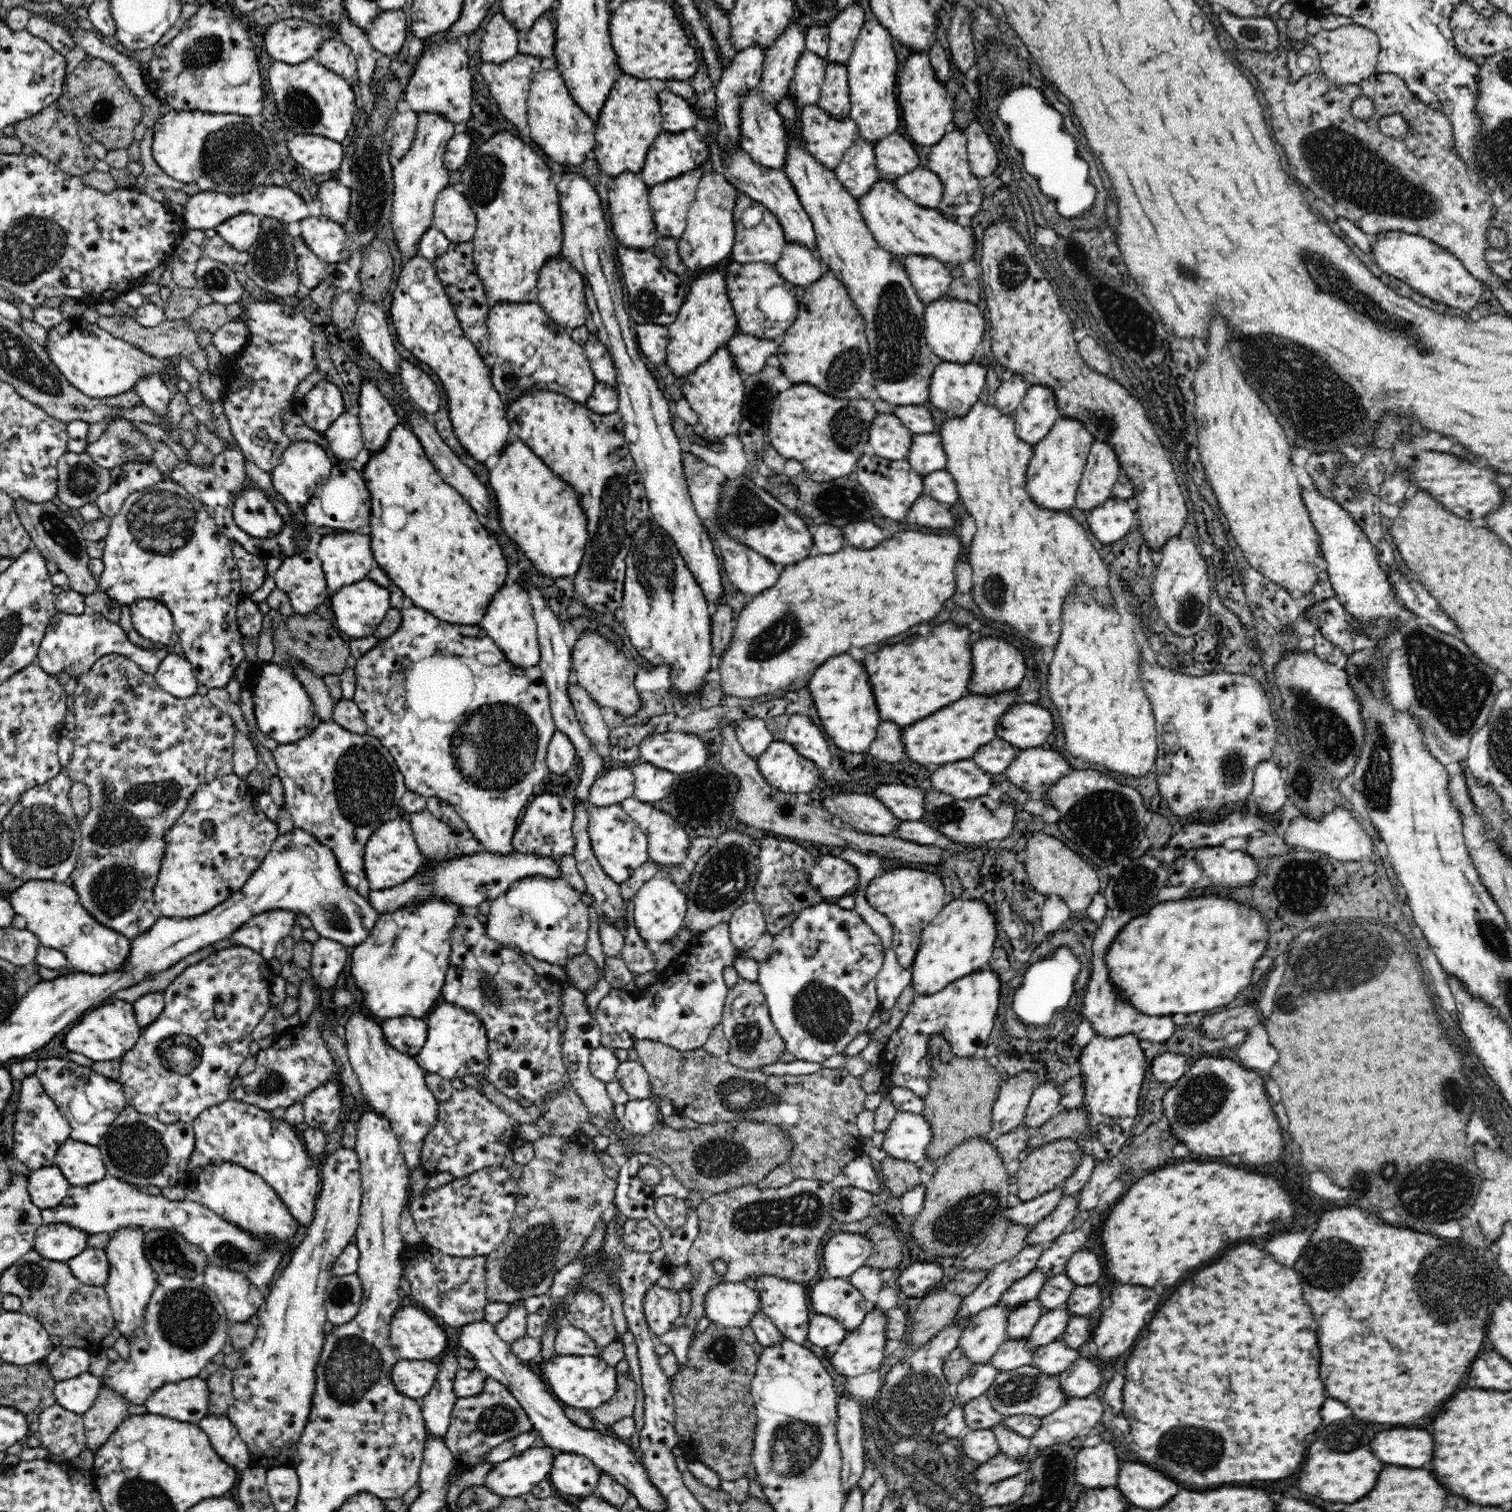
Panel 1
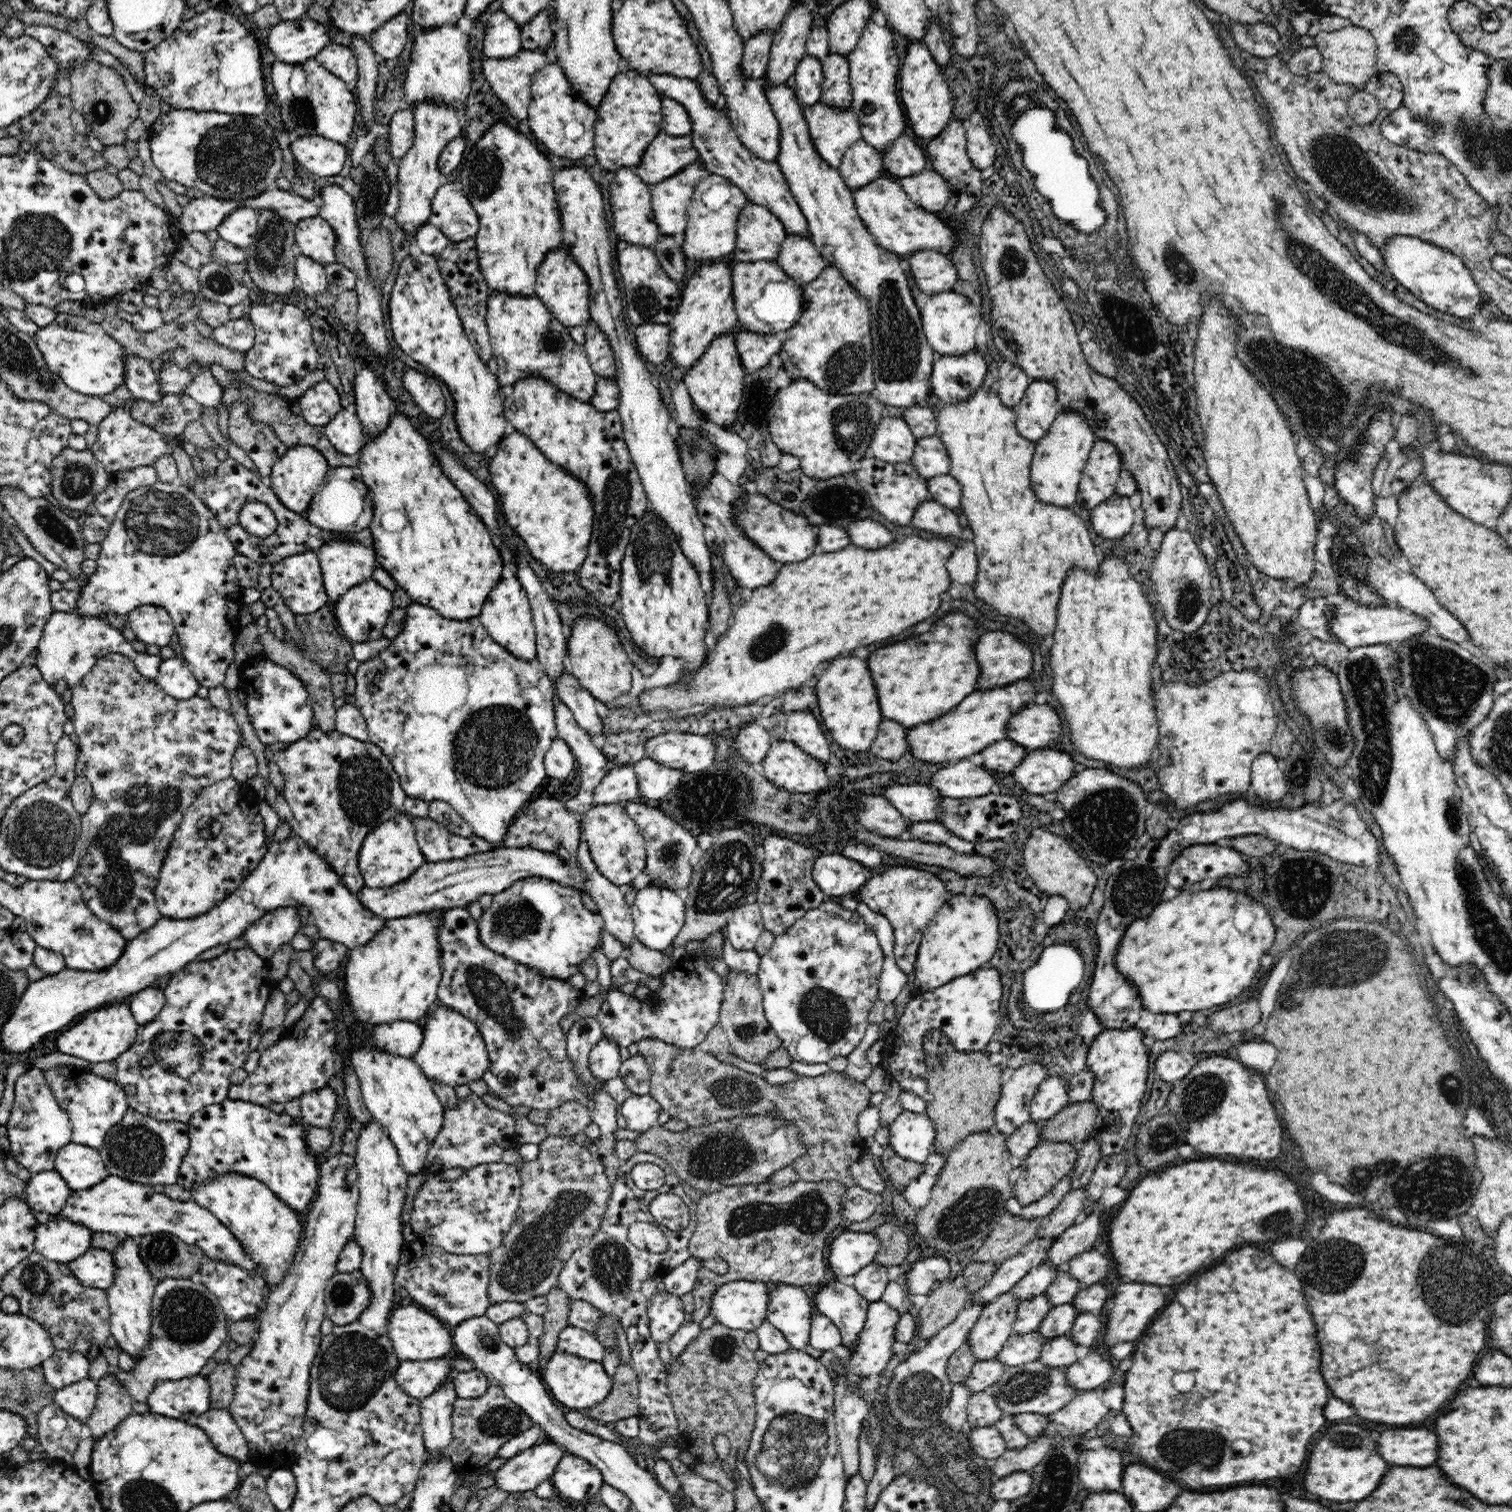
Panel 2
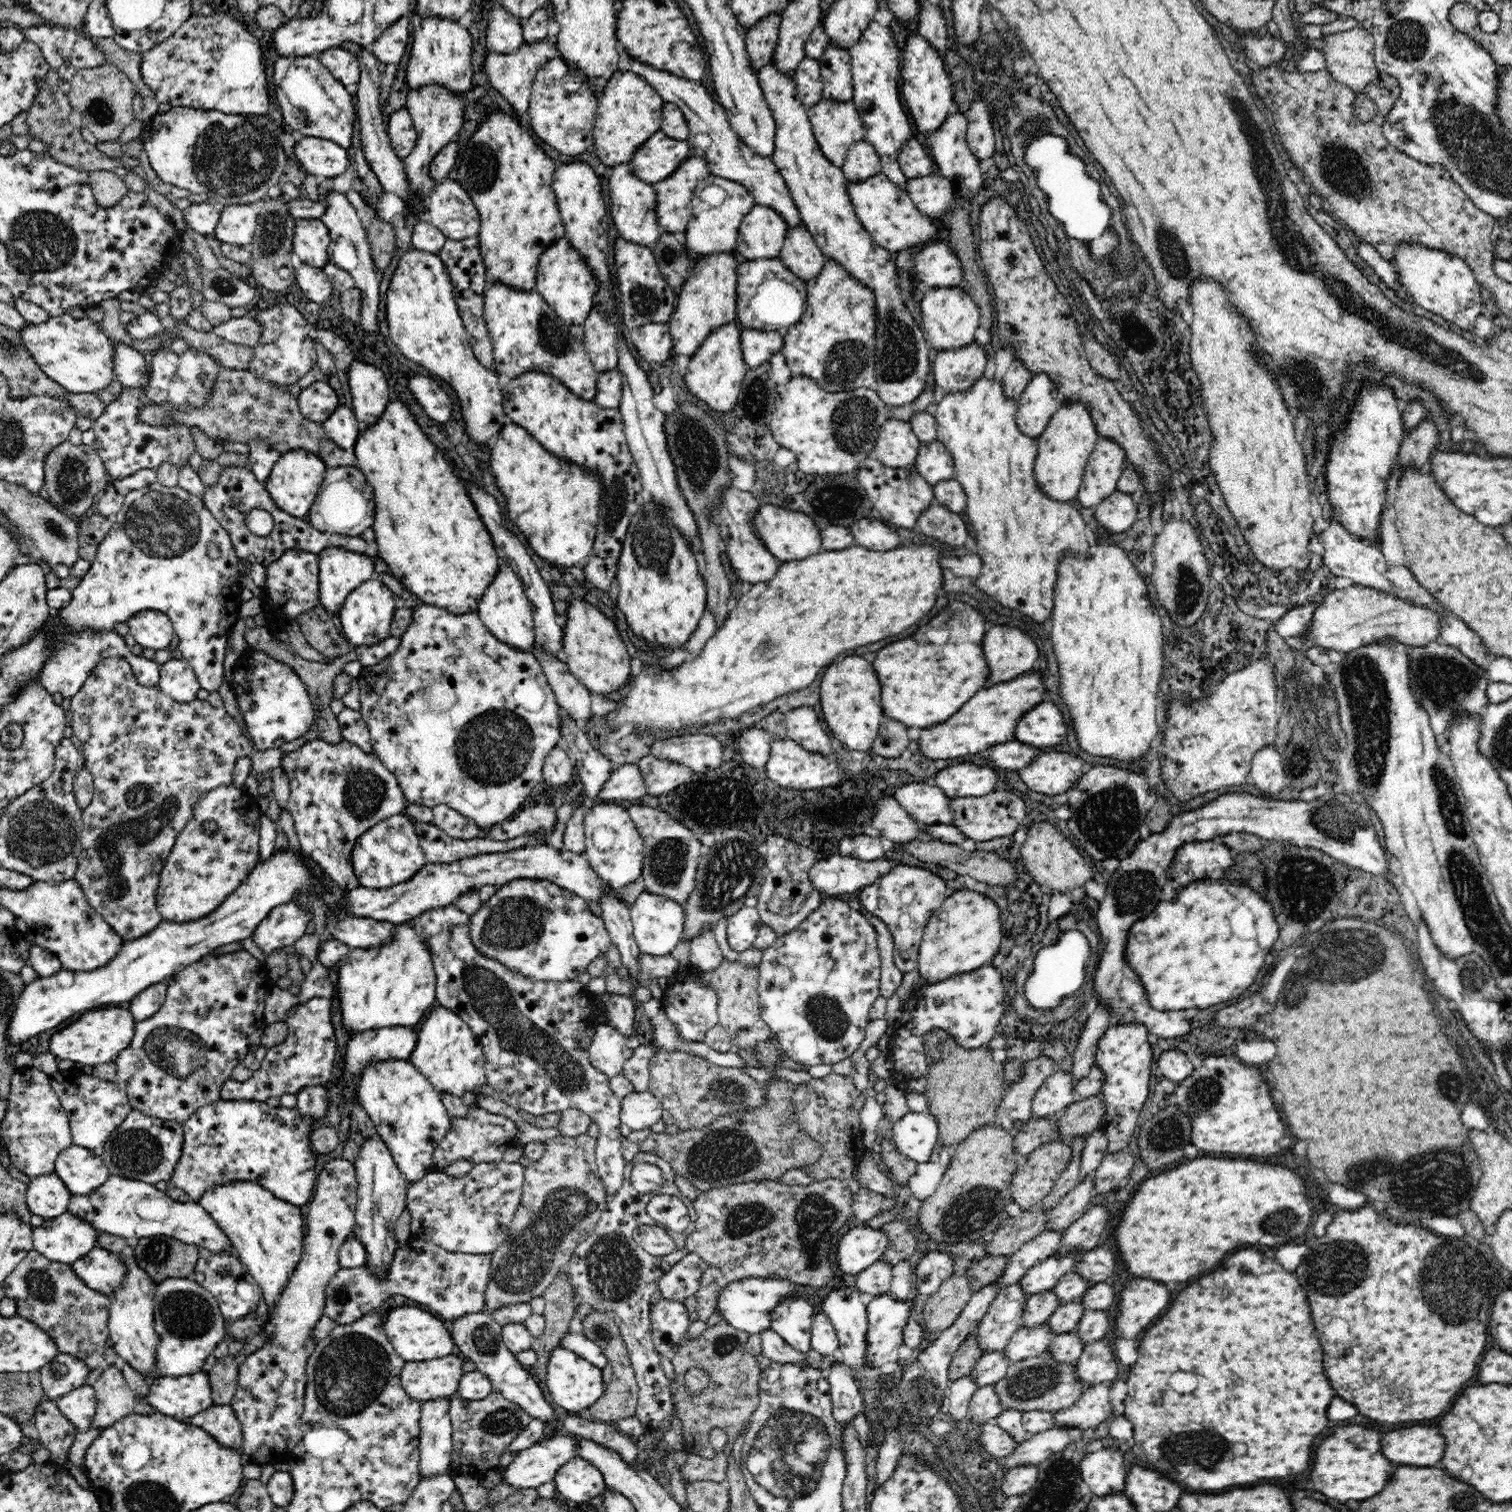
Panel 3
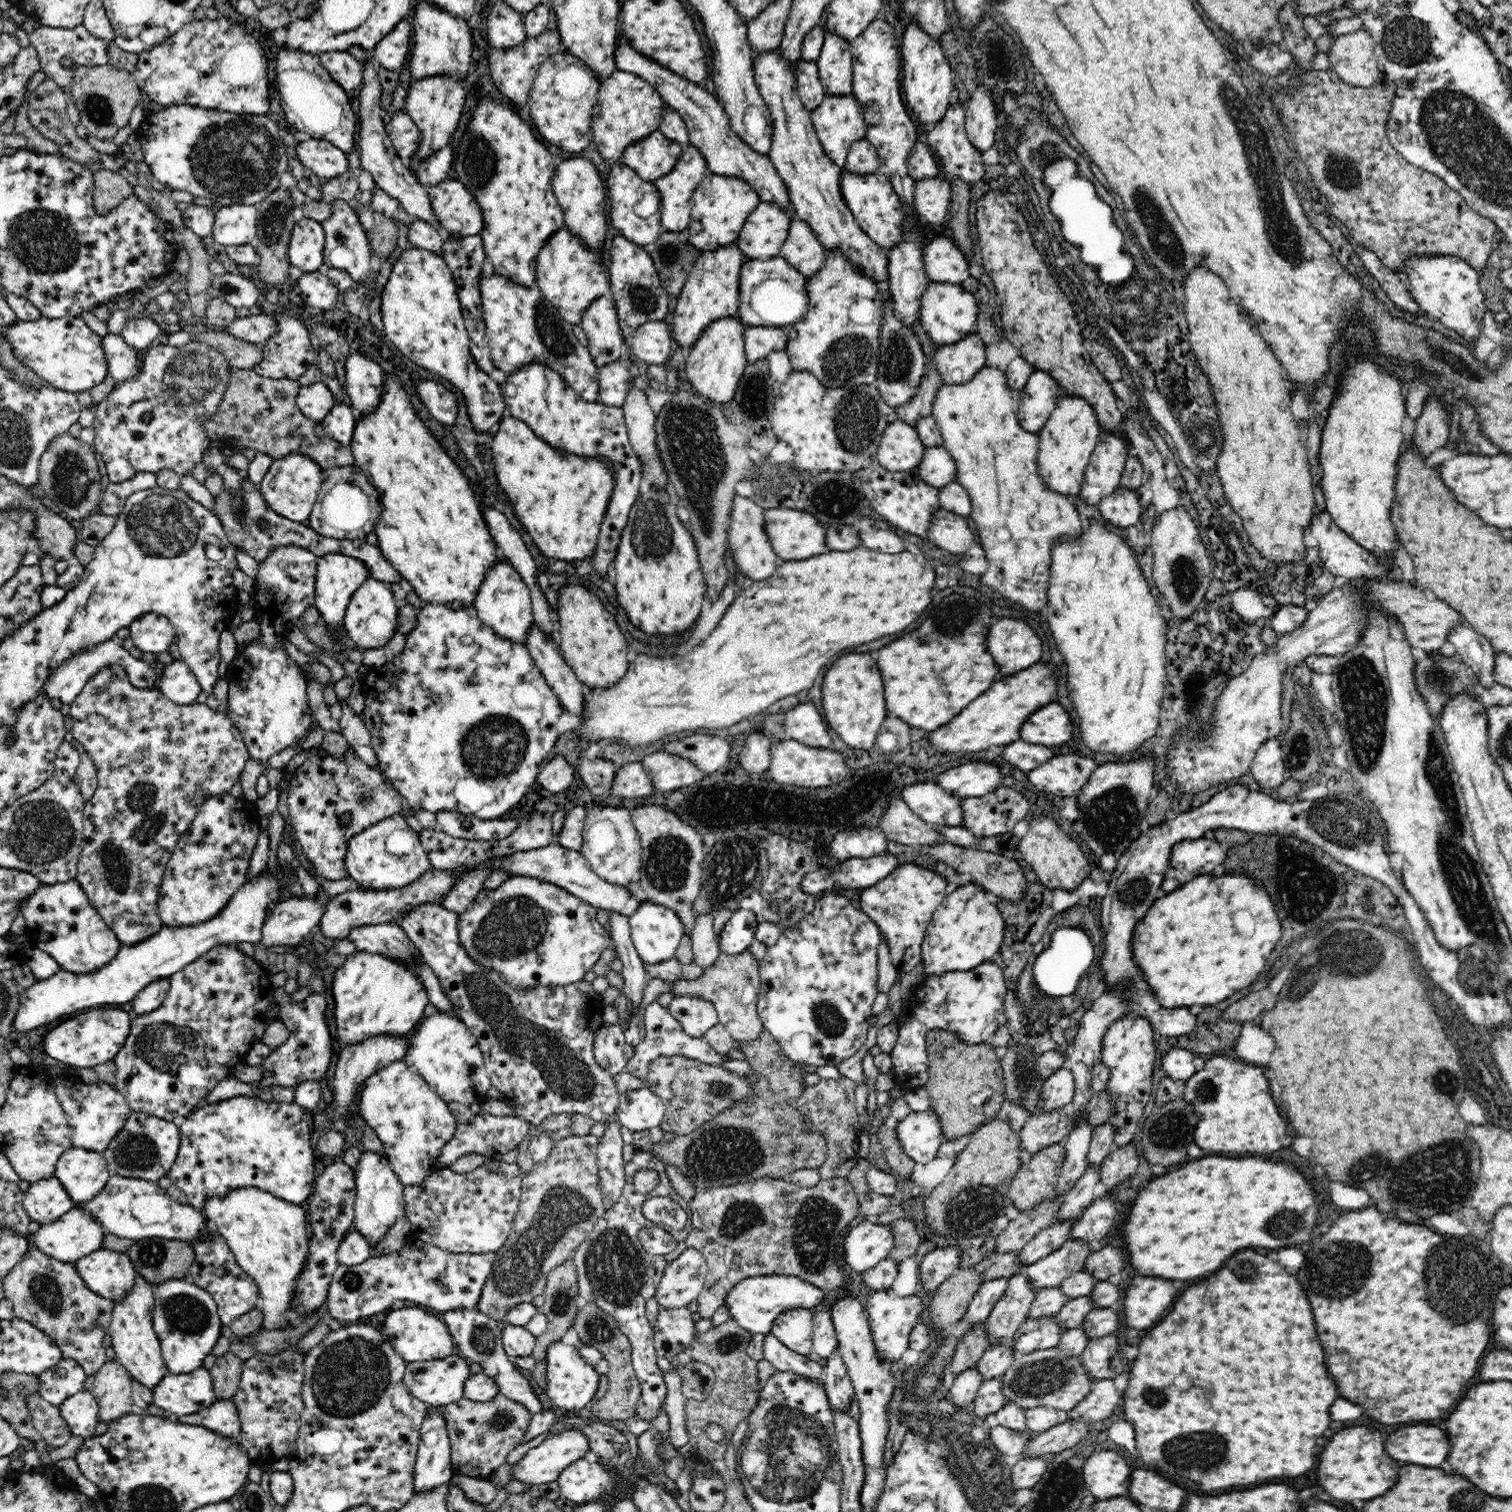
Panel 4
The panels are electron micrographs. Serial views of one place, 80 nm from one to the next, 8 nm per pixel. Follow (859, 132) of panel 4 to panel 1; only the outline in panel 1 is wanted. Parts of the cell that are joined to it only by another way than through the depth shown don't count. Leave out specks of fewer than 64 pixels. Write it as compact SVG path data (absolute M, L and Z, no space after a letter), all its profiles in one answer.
M818 103L802 106L799 124L801 128L801 138L803 138L805 142L806 150L818 160L820 164L832 170L835 170L837 164L840 164L848 148L861 138L855 120L852 120L849 116L838 120L834 118L830 112L826 112L823 108L820 108Z

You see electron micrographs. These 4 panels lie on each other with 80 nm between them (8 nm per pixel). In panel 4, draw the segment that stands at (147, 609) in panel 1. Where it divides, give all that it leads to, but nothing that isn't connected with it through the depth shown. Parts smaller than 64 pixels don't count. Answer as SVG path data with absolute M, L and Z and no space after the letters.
M146 613L132 622L127 634L142 653L157 655L168 652L177 632L165 616Z

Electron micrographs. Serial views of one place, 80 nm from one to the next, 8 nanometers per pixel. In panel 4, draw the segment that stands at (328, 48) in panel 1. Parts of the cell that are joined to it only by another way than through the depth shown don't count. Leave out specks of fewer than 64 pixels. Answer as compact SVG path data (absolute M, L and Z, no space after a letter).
M348 51L323 52L318 55L318 58L330 76L347 94L360 91L363 86L365 65L352 57Z

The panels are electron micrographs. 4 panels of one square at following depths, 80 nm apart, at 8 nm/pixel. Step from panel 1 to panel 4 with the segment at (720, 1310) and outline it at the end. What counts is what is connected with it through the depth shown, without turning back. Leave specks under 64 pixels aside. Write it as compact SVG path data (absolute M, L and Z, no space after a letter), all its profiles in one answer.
M771 1275L754 1276L742 1280L740 1284L732 1287L728 1292L725 1304L729 1308L731 1318L735 1320L740 1328L748 1329L752 1333L768 1334L778 1316L783 1312L795 1308L810 1309L822 1304L826 1291L808 1283L796 1276Z

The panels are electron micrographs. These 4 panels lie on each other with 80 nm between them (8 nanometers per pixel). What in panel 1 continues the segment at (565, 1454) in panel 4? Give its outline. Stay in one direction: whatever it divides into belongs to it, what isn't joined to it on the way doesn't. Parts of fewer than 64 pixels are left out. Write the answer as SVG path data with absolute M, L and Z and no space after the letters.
M547 1446L527 1448L524 1452L504 1460L504 1462L496 1463L485 1477L485 1485L502 1497L514 1498L530 1493L542 1480L549 1478L556 1454L556 1451Z

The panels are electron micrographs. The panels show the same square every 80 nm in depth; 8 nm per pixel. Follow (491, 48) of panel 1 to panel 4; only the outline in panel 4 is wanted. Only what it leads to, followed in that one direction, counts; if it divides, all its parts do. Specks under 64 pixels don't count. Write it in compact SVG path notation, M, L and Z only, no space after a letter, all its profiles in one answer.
M498 2L492 6L488 16L488 40L494 48L518 46L526 40L527 34L523 23L524 14L512 7Z

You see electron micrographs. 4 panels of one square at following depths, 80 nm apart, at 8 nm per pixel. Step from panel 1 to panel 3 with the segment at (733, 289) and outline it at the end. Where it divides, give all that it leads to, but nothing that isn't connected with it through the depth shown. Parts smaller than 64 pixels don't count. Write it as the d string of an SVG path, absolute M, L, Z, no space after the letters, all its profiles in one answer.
M779 258L774 259L756 259L740 261L737 268L737 320L736 322L742 328L763 329L764 322L756 316L756 312L750 309L750 300L756 296L758 286L764 284L765 280L772 278L781 278L785 276L788 280L798 282L798 276L795 275Z

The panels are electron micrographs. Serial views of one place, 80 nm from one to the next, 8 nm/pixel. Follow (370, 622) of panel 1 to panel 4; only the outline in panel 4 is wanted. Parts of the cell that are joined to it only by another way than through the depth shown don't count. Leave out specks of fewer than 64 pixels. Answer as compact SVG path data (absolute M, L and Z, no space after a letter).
M369 578L352 595L345 612L344 632L352 647L380 649L396 634L399 607L389 584Z

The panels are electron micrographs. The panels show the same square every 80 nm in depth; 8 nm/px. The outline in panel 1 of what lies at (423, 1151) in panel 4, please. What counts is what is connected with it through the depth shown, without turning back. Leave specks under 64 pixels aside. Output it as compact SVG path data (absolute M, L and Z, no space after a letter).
M363 1010L349 1018L345 1030L349 1062L361 1084L366 1106L388 1119L392 1133L399 1141L405 1164L409 1171L414 1171L421 1166L424 1142L436 1124L439 1107L439 1100L425 1081L425 1071L415 1057L390 1047L382 1035L380 1021L364 1014Z

